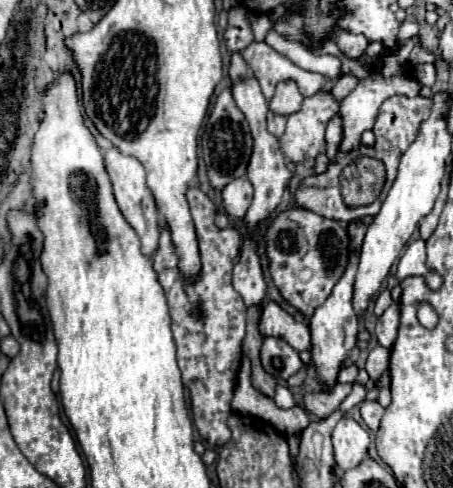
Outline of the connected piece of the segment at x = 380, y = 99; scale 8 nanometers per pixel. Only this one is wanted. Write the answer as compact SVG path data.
M375 72L371 78L365 78L365 80L359 80L357 88L345 96L341 100L341 118L343 118L343 138L341 138L341 144L339 144L339 152L351 152L355 148L359 148L361 144L361 134L365 130L371 130L373 128L373 116L377 116L379 112L379 106L399 94L399 96L407 96L407 98L415 98L419 96L419 88L421 84L413 78L413 76L393 76L389 80L385 80L379 72Z

